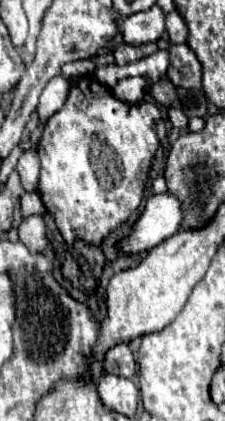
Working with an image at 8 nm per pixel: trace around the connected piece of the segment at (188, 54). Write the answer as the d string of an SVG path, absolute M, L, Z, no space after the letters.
M187 44L171 46L167 76L175 86L201 88L201 62Z

